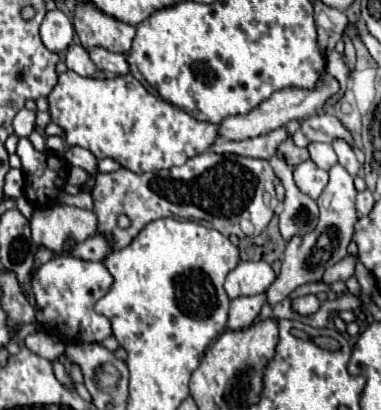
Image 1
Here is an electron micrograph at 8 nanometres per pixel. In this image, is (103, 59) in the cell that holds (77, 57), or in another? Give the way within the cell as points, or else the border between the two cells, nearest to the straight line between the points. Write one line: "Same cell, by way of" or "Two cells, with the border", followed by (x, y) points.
Two cells, with the border (87, 49), (87, 52), (89, 53), (89, 56), (91, 57), (93, 64), (97, 67), (97, 70), (101, 70), (101, 72), (105, 73), (107, 76)

